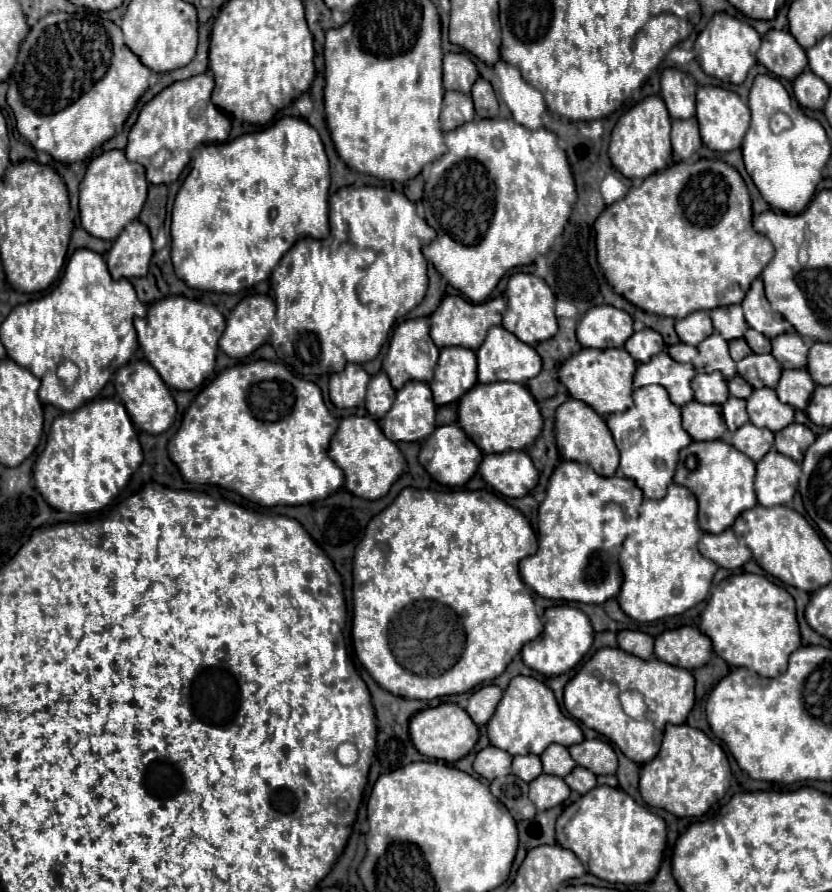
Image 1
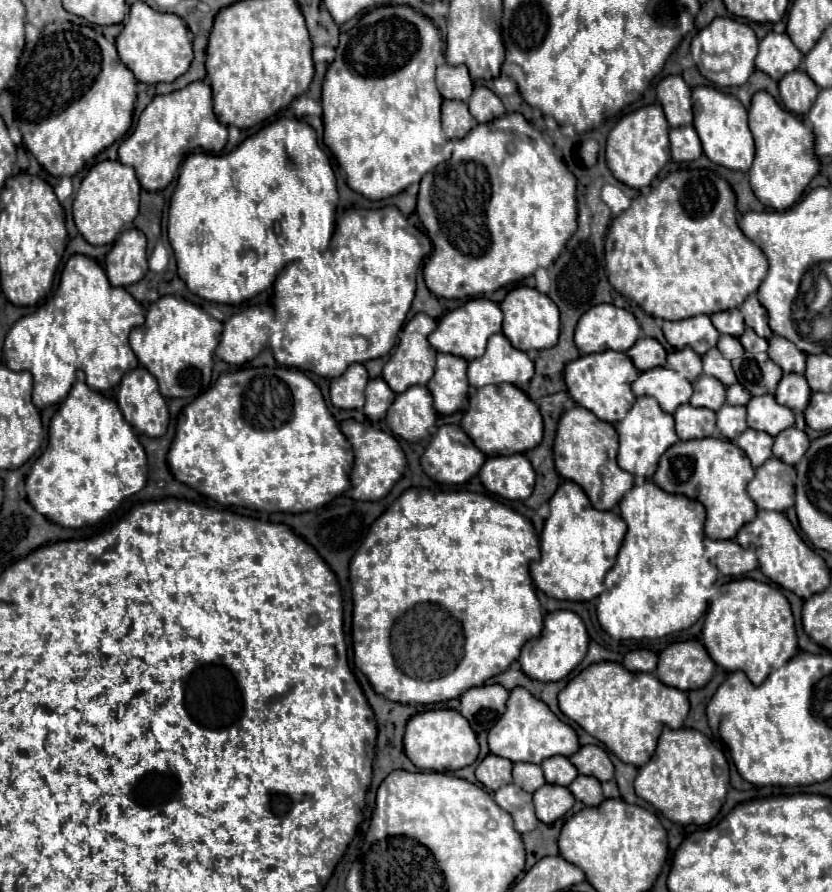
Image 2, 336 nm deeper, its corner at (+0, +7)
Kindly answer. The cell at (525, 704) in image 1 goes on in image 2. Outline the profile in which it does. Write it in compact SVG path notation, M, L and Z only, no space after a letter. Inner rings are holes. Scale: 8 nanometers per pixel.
M515 687L509 693L503 717L489 729L489 749L499 757L511 759L513 763L541 763L553 755L573 755L579 749L579 739L573 727L563 723L541 699L533 697L525 687Z

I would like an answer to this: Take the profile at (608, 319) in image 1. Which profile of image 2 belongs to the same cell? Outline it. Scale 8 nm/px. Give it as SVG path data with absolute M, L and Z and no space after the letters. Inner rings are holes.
M609 303L591 307L575 327L575 345L581 353L607 349L627 351L639 339L639 323L633 313Z

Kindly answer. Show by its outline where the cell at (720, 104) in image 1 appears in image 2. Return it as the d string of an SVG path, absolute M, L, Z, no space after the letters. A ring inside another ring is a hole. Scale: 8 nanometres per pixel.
M695 87L691 99L693 99L693 113L695 113L693 125L701 139L703 153L717 165L737 169L737 171L749 171L755 157L755 147L747 123L747 109L741 105L741 101L713 87Z

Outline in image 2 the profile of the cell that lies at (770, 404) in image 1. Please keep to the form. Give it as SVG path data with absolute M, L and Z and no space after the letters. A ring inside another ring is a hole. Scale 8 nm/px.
M773 395L751 397L751 401L747 403L747 425L751 429L765 431L775 437L793 423L793 411L785 405L779 405Z

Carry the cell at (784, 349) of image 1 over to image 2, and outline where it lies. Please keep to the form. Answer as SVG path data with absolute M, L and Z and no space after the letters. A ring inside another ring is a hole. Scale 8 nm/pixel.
M773 335L769 339L769 357L783 369L783 373L803 373L805 371L805 353L795 347L795 343L785 337Z

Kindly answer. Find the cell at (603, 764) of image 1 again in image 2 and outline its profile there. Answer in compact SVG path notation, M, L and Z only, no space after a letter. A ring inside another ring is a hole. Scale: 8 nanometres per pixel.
M583 745L577 753L569 757L569 761L577 767L583 775L593 775L599 781L613 779L613 763L605 749L599 745Z

